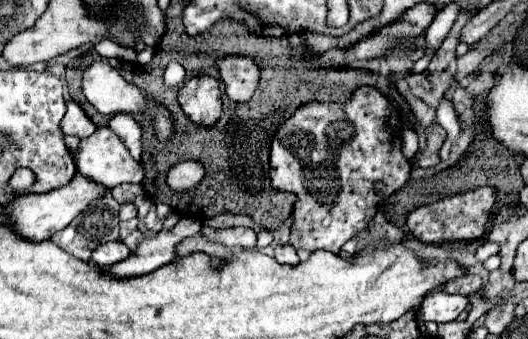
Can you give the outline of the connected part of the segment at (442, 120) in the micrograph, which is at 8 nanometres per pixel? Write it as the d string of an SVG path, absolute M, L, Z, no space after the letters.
M443 98L437 107L436 119L439 125L446 130L447 138L440 150L440 159L446 160L450 153L450 148L454 140L460 134L460 128L456 119L455 111L452 105Z

